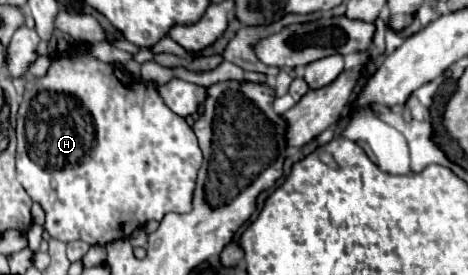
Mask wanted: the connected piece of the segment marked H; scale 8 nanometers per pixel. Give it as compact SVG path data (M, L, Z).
M77 47L71 51L71 59L63 59L63 57L55 59L55 63L51 63L51 67L43 79L29 79L23 95L25 95L25 99L23 99L23 103L19 107L19 115L17 115L17 179L23 185L23 189L29 193L29 197L43 207L45 217L47 217L45 229L49 231L49 235L53 239L59 239L65 243L81 239L89 245L107 245L109 241L129 237L137 227L143 227L149 219L161 221L163 215L169 211L175 211L175 213L191 211L191 197L193 197L193 189L195 189L197 171L203 163L203 155L197 145L197 137L195 137L193 129L189 129L187 121L177 117L163 103L163 99L159 99L159 93L153 83L147 83L141 77L131 77L117 65L107 65L107 63L95 61L95 59L87 57L83 49Z

